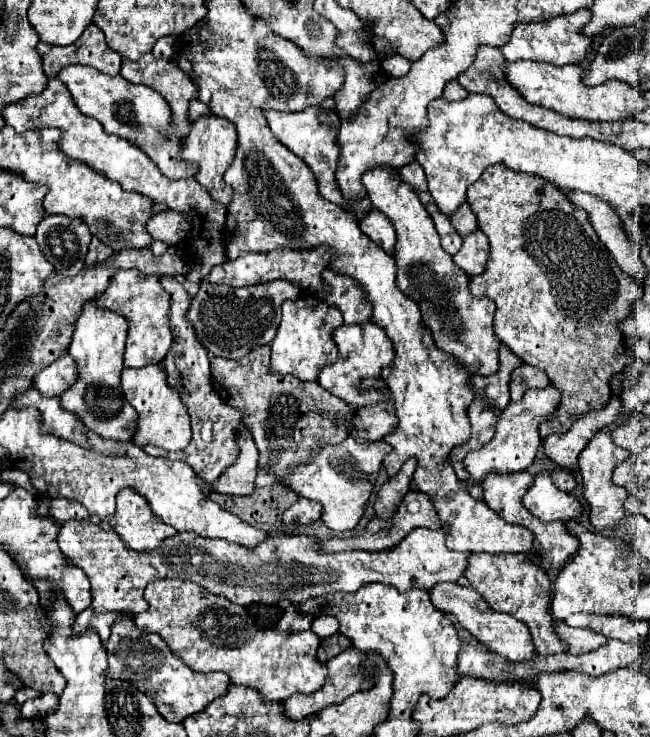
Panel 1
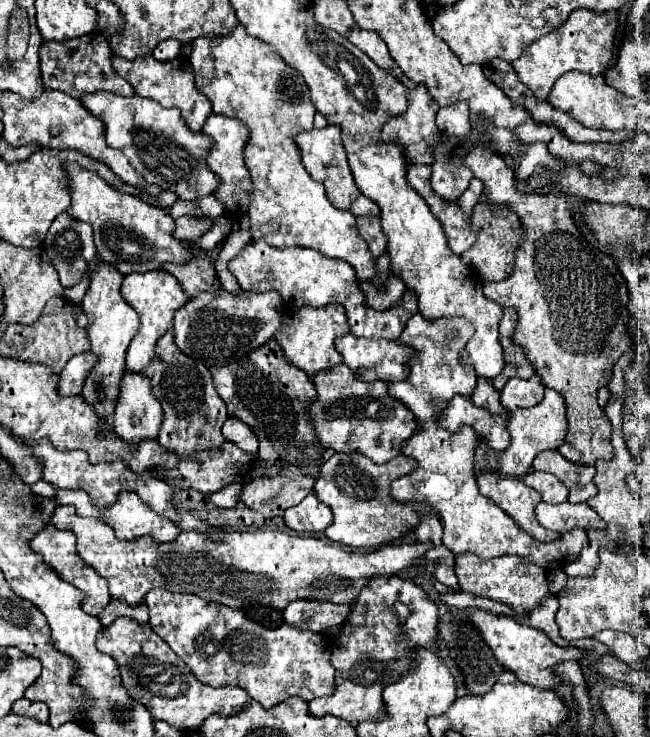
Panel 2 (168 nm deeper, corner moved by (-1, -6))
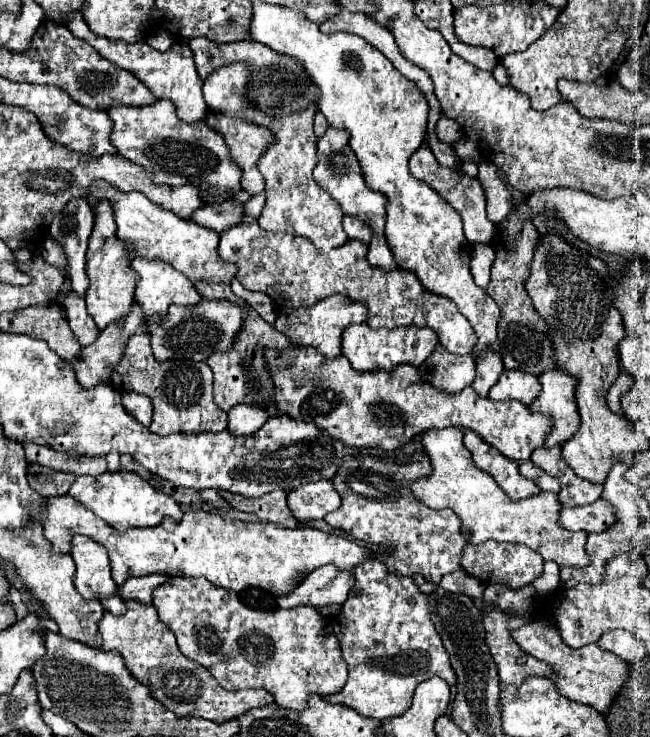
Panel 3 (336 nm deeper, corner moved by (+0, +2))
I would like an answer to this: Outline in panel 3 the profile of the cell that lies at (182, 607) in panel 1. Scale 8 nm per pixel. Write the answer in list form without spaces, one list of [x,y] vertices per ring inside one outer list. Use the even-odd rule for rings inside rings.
[[[178,577],[158,585],[152,593],[152,605],[156,607],[160,621],[176,635],[182,653],[206,667],[224,689],[266,689],[274,695],[276,705],[302,711],[310,693],[338,693],[346,683],[348,667],[340,655],[340,643],[334,637],[330,623],[312,607],[256,611],[242,605],[236,593],[194,577]]]

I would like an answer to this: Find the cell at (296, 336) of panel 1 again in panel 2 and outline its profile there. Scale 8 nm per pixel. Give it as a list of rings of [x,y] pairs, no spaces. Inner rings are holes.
[[[325,305],[319,309],[299,307],[283,315],[283,323],[281,323],[281,329],[275,333],[275,339],[285,351],[287,359],[311,377],[323,369],[331,369],[333,365],[341,363],[341,355],[337,353],[333,341],[335,337],[341,337],[347,333],[349,333],[349,323],[345,317],[345,309],[341,305]]]

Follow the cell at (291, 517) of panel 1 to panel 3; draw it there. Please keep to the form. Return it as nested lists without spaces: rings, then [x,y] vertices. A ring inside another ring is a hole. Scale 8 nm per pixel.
[[[330,481],[306,483],[288,493],[288,507],[300,523],[320,521],[340,507],[340,495]]]

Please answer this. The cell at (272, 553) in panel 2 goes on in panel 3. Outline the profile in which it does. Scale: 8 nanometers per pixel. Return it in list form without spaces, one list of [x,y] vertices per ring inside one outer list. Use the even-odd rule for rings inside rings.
[[[60,495],[60,497],[48,497],[46,513],[40,519],[44,525],[44,537],[52,543],[54,551],[58,551],[58,553],[68,553],[70,531],[86,535],[86,537],[94,539],[96,543],[100,543],[108,551],[112,579],[116,581],[116,585],[122,585],[130,577],[152,575],[152,573],[170,575],[170,577],[186,575],[186,577],[206,577],[210,583],[214,583],[214,587],[222,587],[222,589],[228,589],[234,593],[240,593],[248,587],[260,587],[260,589],[266,589],[280,597],[280,595],[292,593],[306,573],[310,573],[322,565],[334,563],[340,571],[350,571],[358,563],[376,559],[376,555],[372,551],[362,549],[354,541],[338,537],[338,535],[330,535],[330,533],[314,529],[314,527],[300,525],[296,529],[286,529],[286,527],[278,527],[274,523],[260,523],[260,521],[246,523],[246,521],[238,521],[238,519],[222,519],[220,515],[212,515],[202,509],[186,511],[179,522],[164,519],[158,527],[130,529],[130,531],[118,533],[110,525],[106,525],[102,519],[98,519],[92,511],[82,507],[82,503],[78,503],[76,499],[70,499],[70,495]]]

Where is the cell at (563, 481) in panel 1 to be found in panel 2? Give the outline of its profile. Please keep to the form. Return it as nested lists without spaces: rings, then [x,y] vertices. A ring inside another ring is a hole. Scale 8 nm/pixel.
[[[531,471],[531,473],[527,473],[523,477],[523,483],[533,487],[535,491],[539,491],[543,501],[547,501],[547,503],[563,503],[563,501],[567,501],[567,487],[551,473]]]

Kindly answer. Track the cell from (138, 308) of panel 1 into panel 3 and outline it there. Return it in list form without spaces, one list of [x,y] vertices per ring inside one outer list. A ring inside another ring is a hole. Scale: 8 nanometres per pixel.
[[[134,259],[132,269],[140,275],[134,299],[144,313],[144,321],[154,315],[166,315],[172,303],[196,305],[202,299],[192,281],[174,271],[166,261]]]

